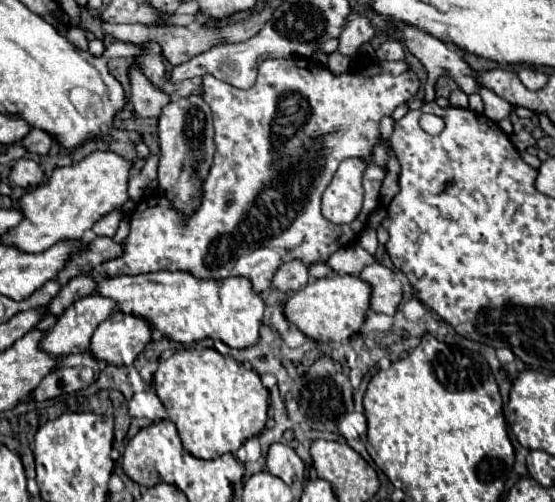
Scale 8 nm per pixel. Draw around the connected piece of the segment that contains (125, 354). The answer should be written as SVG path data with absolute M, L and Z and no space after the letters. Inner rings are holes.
M115 311L93 333L89 351L111 365L131 365L151 341L153 327L147 319Z

